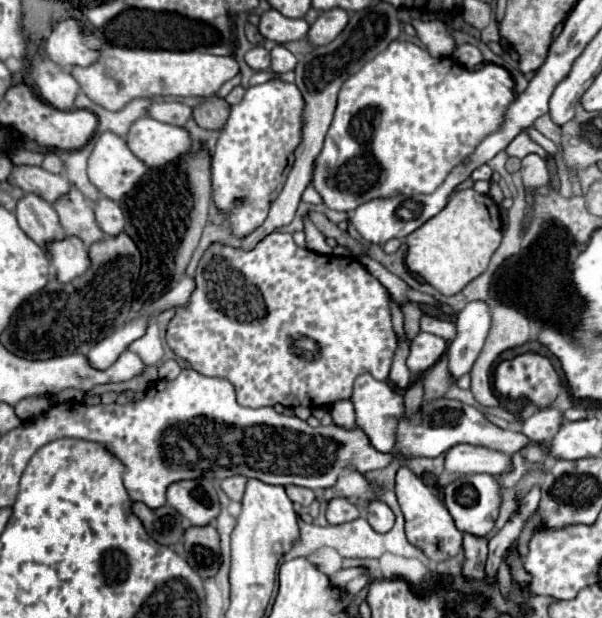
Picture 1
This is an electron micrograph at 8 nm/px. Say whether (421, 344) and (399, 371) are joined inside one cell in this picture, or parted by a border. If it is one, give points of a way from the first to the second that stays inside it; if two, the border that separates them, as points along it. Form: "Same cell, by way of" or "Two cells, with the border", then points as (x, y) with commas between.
Two cells, with the border (410, 341), (410, 352), (406, 363), (409, 367), (409, 370), (412, 372), (413, 378)

